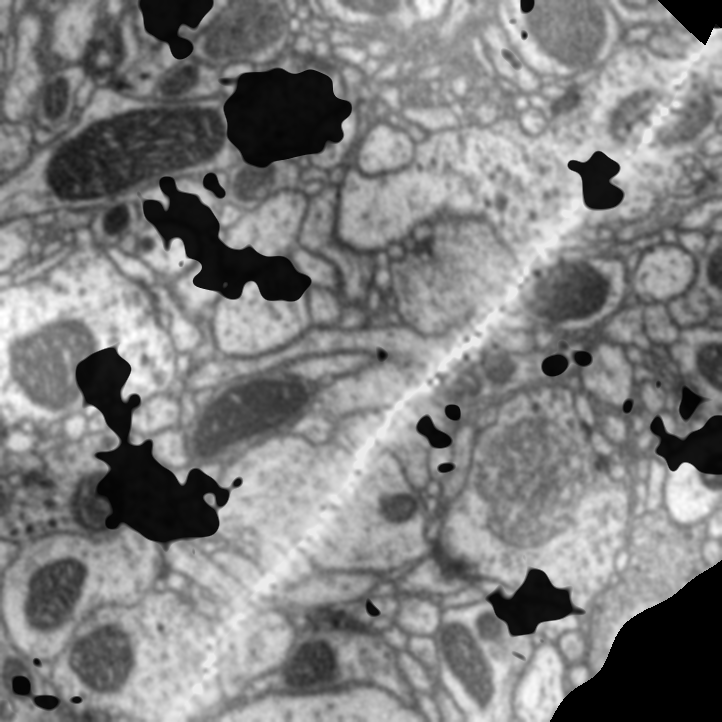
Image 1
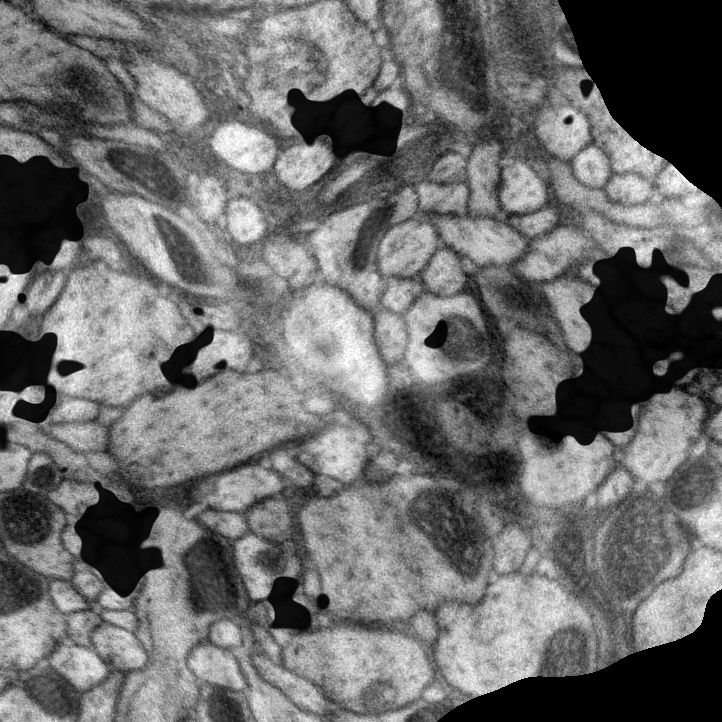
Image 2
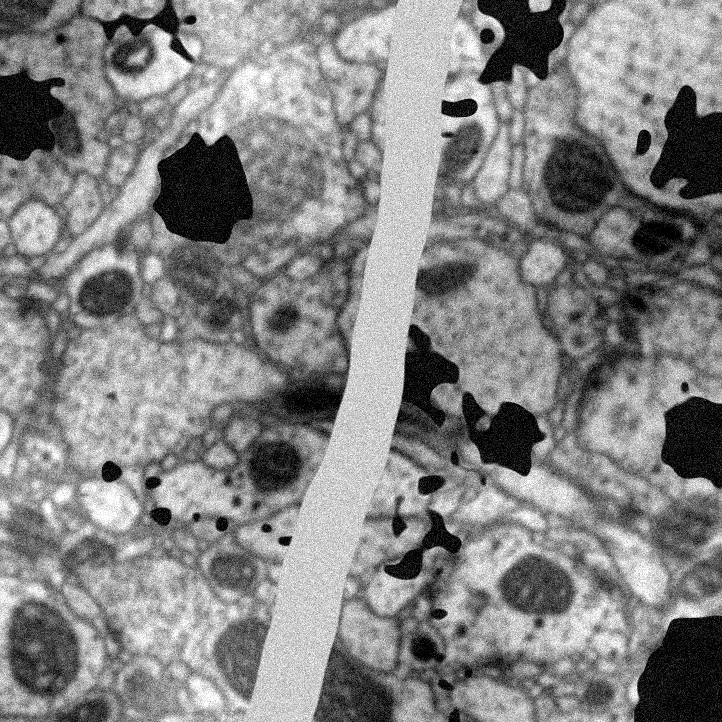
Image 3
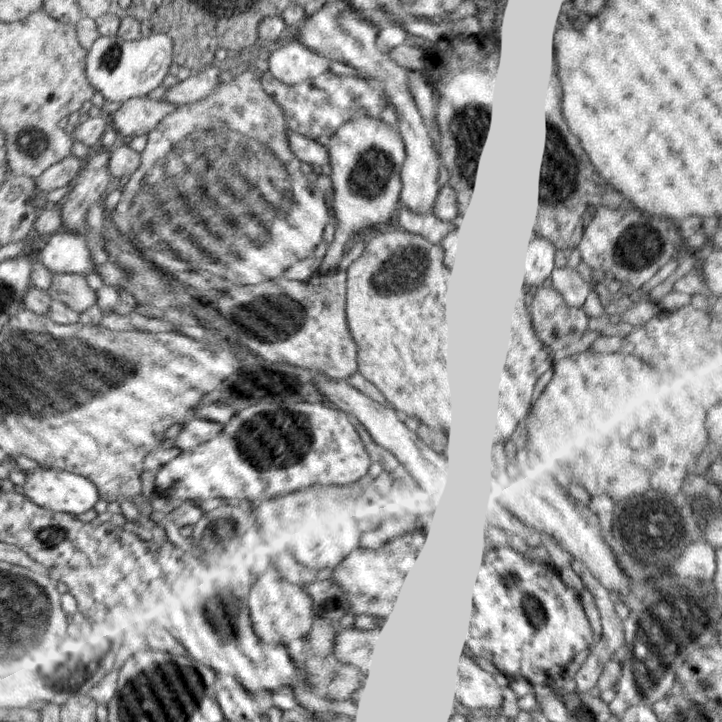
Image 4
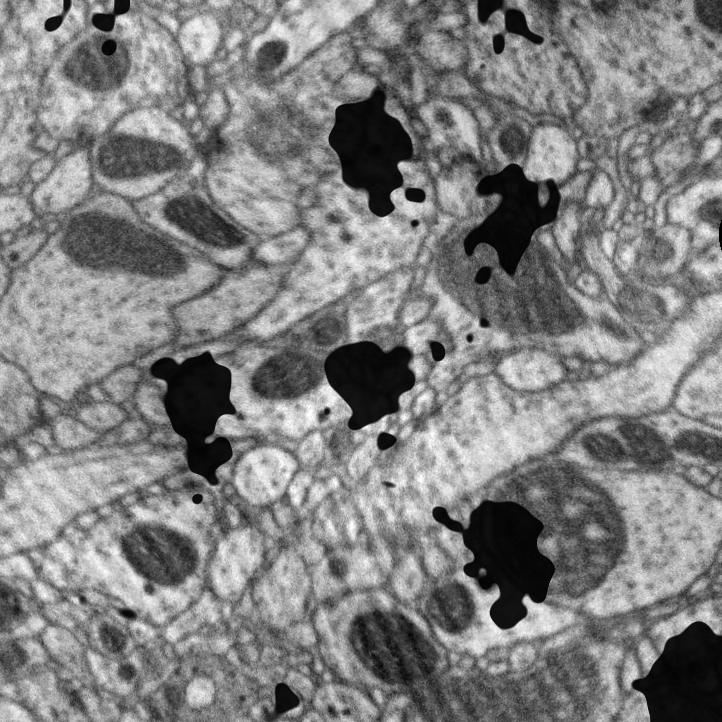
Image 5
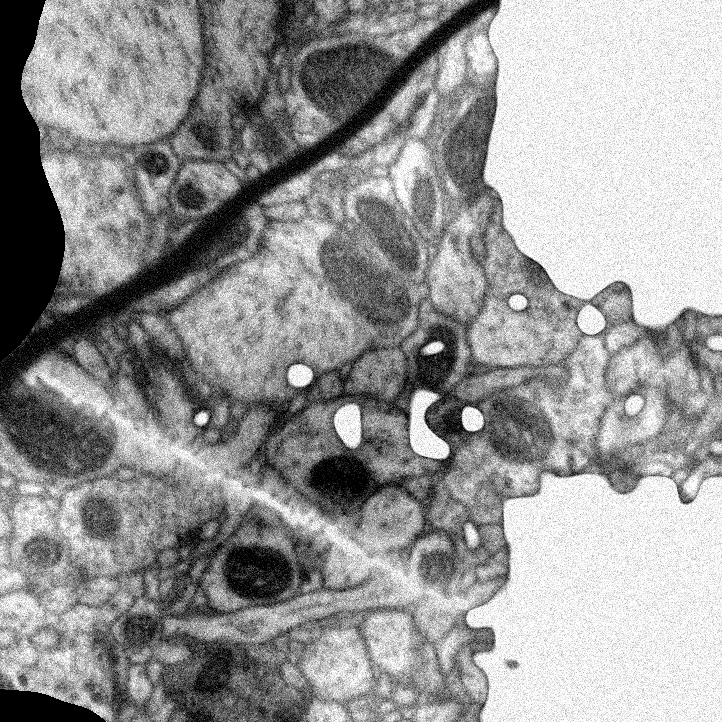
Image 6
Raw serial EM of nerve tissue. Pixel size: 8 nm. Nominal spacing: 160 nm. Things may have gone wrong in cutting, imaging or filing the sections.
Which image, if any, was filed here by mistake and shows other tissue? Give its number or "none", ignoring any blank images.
2

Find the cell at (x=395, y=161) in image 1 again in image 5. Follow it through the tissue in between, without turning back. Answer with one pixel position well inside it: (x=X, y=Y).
(x=528, y=370)

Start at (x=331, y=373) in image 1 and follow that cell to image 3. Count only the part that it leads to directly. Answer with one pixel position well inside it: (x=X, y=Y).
(x=419, y=451)

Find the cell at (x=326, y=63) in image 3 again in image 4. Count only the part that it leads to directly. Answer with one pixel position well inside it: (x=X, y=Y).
(x=319, y=106)

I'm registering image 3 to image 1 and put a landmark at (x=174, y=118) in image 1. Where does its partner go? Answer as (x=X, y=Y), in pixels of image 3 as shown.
(x=246, y=680)

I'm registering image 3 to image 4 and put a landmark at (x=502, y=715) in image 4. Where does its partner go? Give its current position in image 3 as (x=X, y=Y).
(x=497, y=719)

